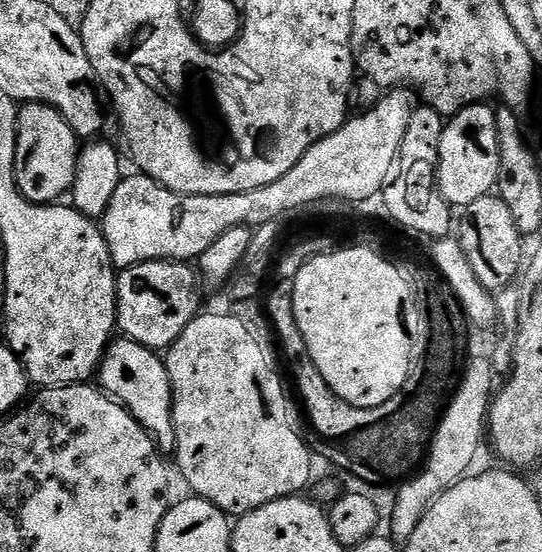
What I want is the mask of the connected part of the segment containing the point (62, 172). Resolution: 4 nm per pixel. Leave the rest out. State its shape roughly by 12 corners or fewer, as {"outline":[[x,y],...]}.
{"outline":[[53,106],[20,107],[23,196],[40,206],[72,191],[82,143]]}

